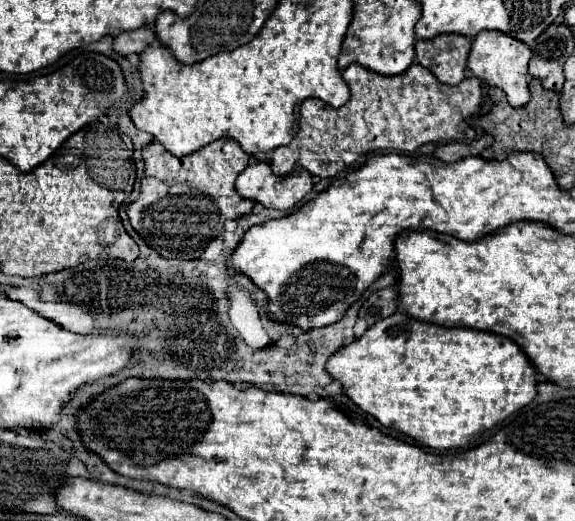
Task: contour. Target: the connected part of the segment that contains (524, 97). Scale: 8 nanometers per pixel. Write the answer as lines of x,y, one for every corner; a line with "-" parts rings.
481,31
479,35
473,37
467,67
477,79
485,81
491,87
503,89
511,107
523,107
529,101
529,73
527,73
529,59
531,59
531,49
525,43
519,43
517,39
511,39
499,31
495,33

